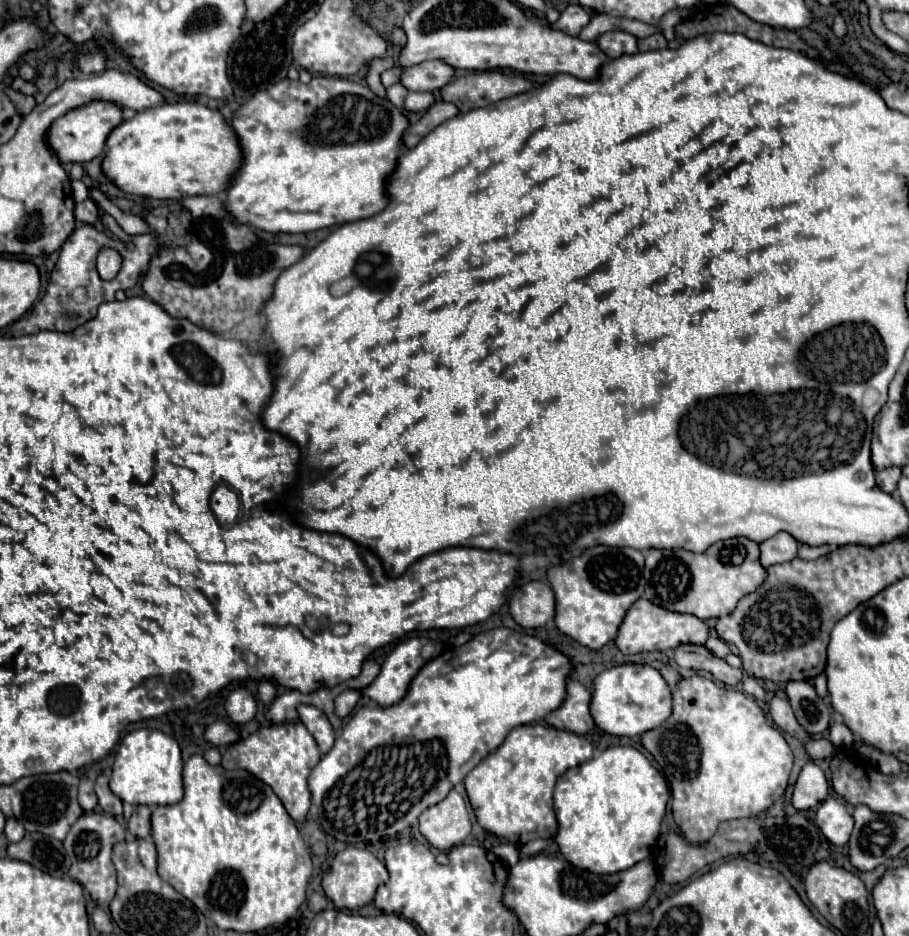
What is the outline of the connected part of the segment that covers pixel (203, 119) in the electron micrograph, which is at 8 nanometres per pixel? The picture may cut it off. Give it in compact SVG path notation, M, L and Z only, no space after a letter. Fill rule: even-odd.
M164 103L152 109L138 111L132 119L122 121L106 141L106 155L102 157L102 173L124 193L152 197L152 199L184 199L192 195L222 193L228 189L232 175L240 167L240 145L224 121L224 117L200 103Z

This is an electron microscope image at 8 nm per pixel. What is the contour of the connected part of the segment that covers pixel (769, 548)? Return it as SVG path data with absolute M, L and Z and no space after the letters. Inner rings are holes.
M778 533L760 543L760 563L764 567L792 561L798 553L798 541L790 533Z

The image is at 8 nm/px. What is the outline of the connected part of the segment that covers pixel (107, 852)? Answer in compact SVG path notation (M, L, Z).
M92 811L92 813L84 813L72 825L70 833L64 839L64 849L72 861L68 875L74 881L78 881L102 909L108 907L108 903L112 901L112 897L116 893L116 869L114 869L110 857L112 857L114 843L124 841L124 835L126 835L124 827L114 817L110 819L98 811Z

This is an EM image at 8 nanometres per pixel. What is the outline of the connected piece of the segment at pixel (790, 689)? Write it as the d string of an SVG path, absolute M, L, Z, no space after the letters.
M790 681L786 685L786 695L798 723L810 735L818 735L828 729L830 723L828 707L822 703L822 699L816 695L814 687L808 681Z

